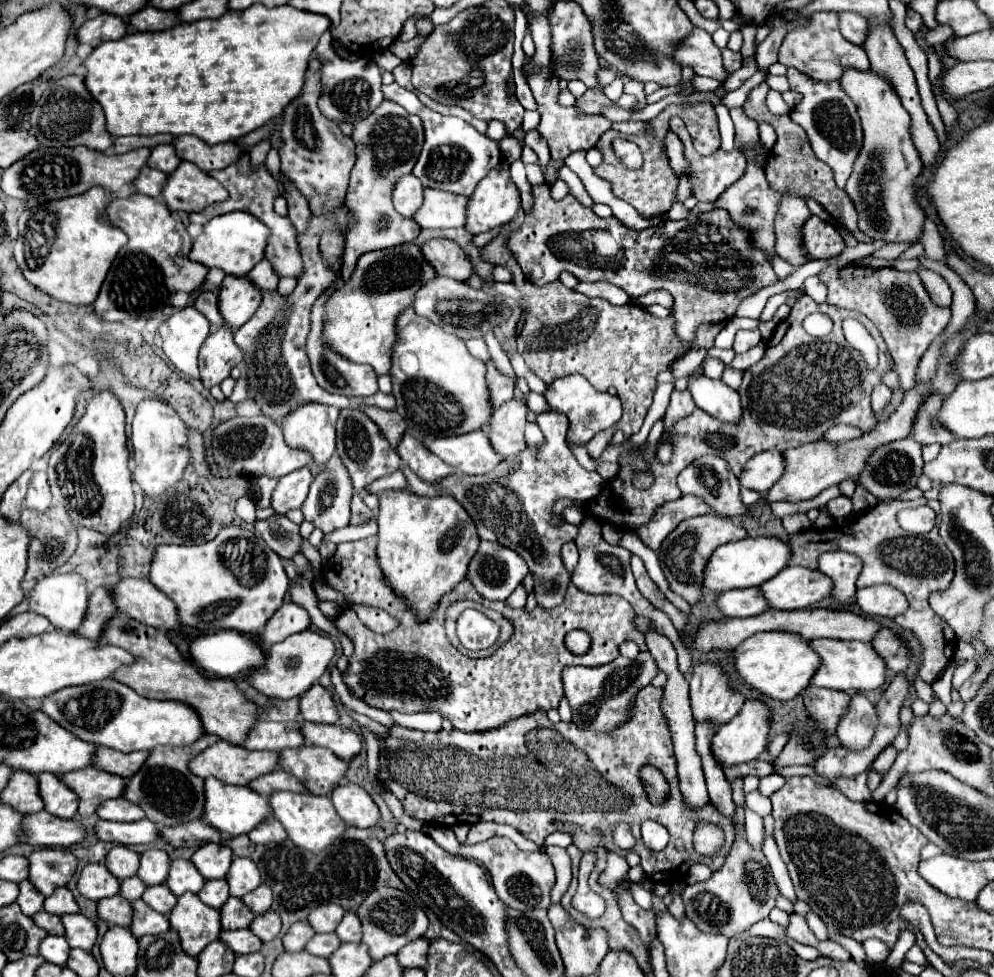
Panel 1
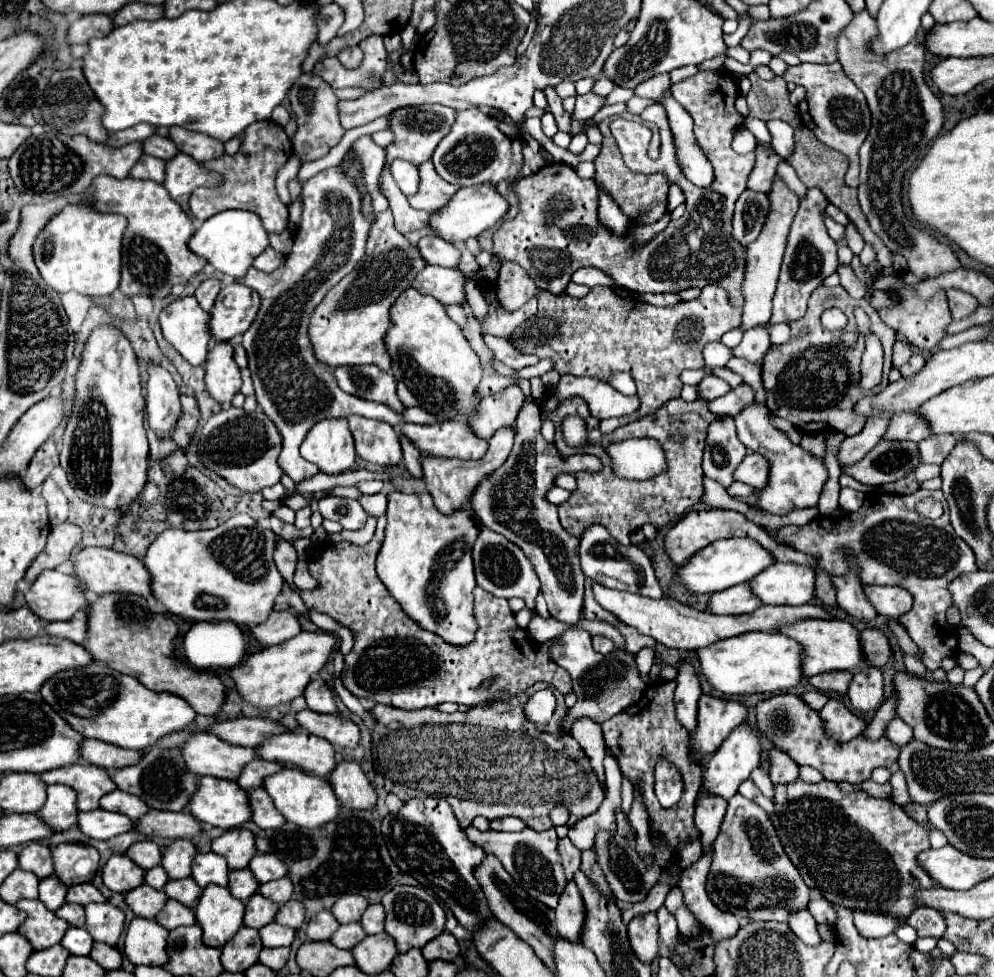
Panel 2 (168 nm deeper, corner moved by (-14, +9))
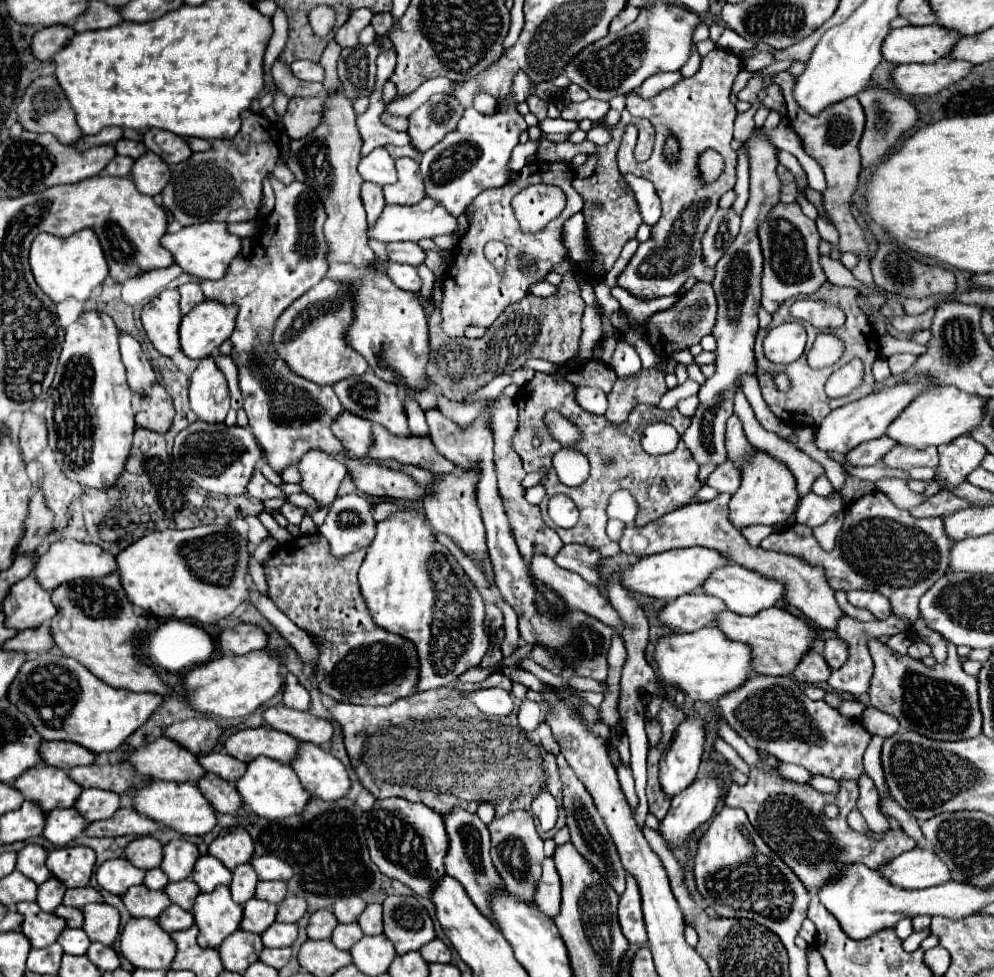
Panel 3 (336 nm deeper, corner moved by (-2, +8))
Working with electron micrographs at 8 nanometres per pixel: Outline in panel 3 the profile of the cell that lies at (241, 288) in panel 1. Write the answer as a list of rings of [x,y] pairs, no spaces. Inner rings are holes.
[[[204,300],[180,322],[182,352],[190,358],[206,358],[218,352],[218,346],[230,338],[238,316],[236,304]]]

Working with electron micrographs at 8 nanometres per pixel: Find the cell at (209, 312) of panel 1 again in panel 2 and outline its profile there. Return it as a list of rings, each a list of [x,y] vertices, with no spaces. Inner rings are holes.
[[[206,279],[200,283],[200,287],[196,289],[196,299],[198,299],[198,305],[204,309],[204,311],[210,311],[212,305],[214,305],[214,299],[220,291],[220,281],[218,279]]]

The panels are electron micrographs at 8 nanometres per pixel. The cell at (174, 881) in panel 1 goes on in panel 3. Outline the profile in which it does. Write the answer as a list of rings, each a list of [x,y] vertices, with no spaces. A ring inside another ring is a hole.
[[[206,854],[196,860],[192,880],[198,884],[200,892],[212,892],[220,884],[228,886],[232,880],[232,872],[226,870],[226,866],[220,860]]]

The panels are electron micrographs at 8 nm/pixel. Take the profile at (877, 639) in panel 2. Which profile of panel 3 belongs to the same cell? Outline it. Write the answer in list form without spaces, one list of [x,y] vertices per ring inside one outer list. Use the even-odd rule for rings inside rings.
[[[840,638],[824,642],[824,658],[832,670],[838,670],[848,660],[848,644]]]

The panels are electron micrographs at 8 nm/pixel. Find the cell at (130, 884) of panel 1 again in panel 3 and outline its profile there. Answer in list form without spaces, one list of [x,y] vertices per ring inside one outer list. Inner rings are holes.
[[[152,868],[144,876],[144,886],[146,888],[148,886],[166,886],[166,884],[168,884],[168,878],[166,878],[166,874],[162,874],[160,868]]]

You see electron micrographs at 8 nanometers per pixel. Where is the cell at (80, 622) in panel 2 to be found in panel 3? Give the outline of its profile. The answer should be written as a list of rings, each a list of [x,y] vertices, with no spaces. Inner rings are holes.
[[[42,624],[38,628],[22,630],[12,640],[8,640],[2,648],[26,652],[26,654],[30,654],[30,652],[48,652],[50,648],[54,648],[50,626],[48,624]]]

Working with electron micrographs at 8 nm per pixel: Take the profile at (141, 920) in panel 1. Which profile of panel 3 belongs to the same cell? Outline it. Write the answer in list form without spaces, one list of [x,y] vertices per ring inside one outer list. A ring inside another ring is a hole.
[[[170,904],[160,916],[158,916],[158,924],[162,926],[162,930],[166,930],[168,934],[170,932],[176,932],[176,930],[186,930],[194,924],[194,916],[186,910],[182,910],[180,906],[176,904]]]

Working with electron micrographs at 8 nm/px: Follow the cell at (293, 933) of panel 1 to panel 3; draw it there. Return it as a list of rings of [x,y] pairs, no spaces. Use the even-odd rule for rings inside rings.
[[[318,910],[318,912],[310,914],[306,934],[310,940],[326,940],[326,938],[330,938],[336,924],[338,924],[338,920],[334,918],[334,914],[330,910]]]

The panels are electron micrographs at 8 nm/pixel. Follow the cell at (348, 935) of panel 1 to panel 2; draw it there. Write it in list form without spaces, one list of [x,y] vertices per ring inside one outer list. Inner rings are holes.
[[[370,905],[366,909],[366,913],[362,915],[360,923],[368,935],[384,931],[384,909],[382,909],[382,905]]]

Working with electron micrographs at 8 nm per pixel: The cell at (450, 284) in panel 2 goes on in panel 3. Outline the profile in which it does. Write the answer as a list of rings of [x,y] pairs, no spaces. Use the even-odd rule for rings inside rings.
[[[390,264],[386,270],[388,278],[402,290],[410,290],[410,292],[420,292],[422,280],[418,276],[418,270],[414,266],[406,266],[406,264]]]

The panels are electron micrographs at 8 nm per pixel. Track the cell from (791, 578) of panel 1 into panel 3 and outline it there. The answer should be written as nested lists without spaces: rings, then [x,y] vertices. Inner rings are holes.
[[[730,564],[730,566],[724,566],[722,570],[716,570],[706,580],[706,586],[702,586],[702,592],[724,600],[728,610],[732,610],[736,614],[746,614],[746,616],[758,614],[760,610],[766,610],[766,608],[772,608],[786,598],[786,586],[780,580],[766,578],[766,576],[756,574],[754,570],[748,570],[738,564]]]

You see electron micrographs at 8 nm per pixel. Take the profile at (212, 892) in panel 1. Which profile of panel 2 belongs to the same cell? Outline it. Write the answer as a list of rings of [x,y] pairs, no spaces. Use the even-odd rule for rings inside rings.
[[[240,869],[240,871],[230,871],[230,893],[240,899],[240,901],[248,901],[254,893],[258,893],[260,883],[254,881],[254,875],[250,873],[250,869]]]

